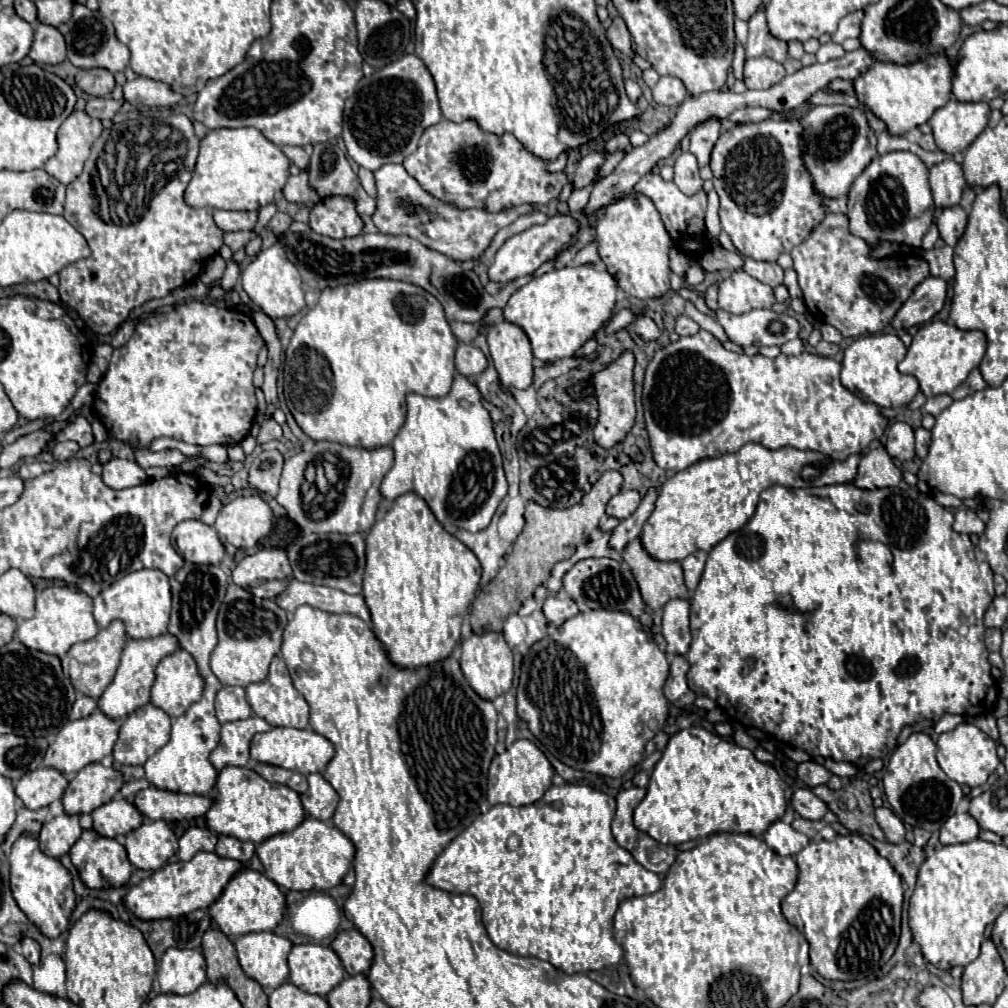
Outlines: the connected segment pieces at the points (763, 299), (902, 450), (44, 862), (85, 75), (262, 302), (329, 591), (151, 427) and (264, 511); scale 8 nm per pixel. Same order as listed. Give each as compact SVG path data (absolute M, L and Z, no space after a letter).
M744 270L726 276L718 288L718 306L730 314L746 314L754 308L772 308L772 302L774 290Z
M894 422L888 428L886 450L892 458L898 458L900 462L914 458L914 432L906 422Z
M24 834L16 840L10 854L10 890L20 906L20 910L28 916L30 922L48 938L58 938L70 926L70 914L76 906L76 894L72 890L70 872L60 864L60 860L44 856L38 848L38 840Z
M104 68L78 70L76 86L90 96L108 96L114 90L114 76Z
M276 240L270 248L262 250L254 258L250 258L248 264L242 270L242 286L244 286L244 292L272 320L290 318L290 316L298 314L306 306L304 292L302 292L302 286L300 284L302 284L300 282L300 274L298 274L296 266L286 256L284 240Z
M296 578L288 580L288 586L284 588L282 594L278 594L274 598L274 602L286 610L286 612L294 612L298 606L308 604L314 606L318 610L324 612L334 612L334 614L356 614L360 616L364 622L370 622L370 612L368 606L364 602L364 598L358 596L350 596L342 590L334 590L328 586L318 586L318 584L308 584L308 582L300 582Z
M190 302L166 314L152 314L136 326L132 338L124 346L112 352L110 366L94 396L96 414L108 428L110 436L130 448L148 446L160 436L196 446L238 444L250 434L258 412L252 374L262 344L264 340L254 320L234 308Z
M238 496L222 506L214 530L222 540L236 548L252 548L272 530L274 516L270 506L258 496Z

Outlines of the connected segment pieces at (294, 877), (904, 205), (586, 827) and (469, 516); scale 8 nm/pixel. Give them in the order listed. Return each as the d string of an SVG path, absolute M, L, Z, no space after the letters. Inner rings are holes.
M312 816L290 832L276 834L256 846L256 854L264 864L266 876L286 890L330 890L338 886L352 866L354 844L334 826Z
M890 152L876 156L854 180L848 194L850 232L870 248L882 242L920 246L934 218L934 202L928 186L928 168L912 152Z
M564 784L564 786L552 786L538 802L528 804L528 806L508 806L508 804L496 804L492 806L486 814L480 814L460 836L456 836L448 848L444 848L444 852L434 860L430 872L426 874L426 884L438 888L438 890L446 890L452 894L470 894L480 902L482 908L482 922L488 930L490 940L512 954L520 954L520 956L534 956L540 960L550 962L552 966L560 968L566 974L578 974L578 972L590 972L590 970L602 970L606 966L614 966L620 958L622 958L622 948L616 944L614 940L614 930L612 930L612 920L614 914L618 910L618 904L628 898L628 896L646 896L646 894L654 894L660 886L662 880L658 878L658 874L646 870L644 866L640 866L632 854L624 848L620 848L610 832L610 822L614 818L616 812L616 800L600 790L594 790L590 786L584 784Z
M458 374L448 396L426 398L408 394L406 402L406 422L392 442L394 464L380 484L382 500L392 502L402 494L416 492L448 532L460 528L480 532L488 528L508 492L508 480L478 388Z

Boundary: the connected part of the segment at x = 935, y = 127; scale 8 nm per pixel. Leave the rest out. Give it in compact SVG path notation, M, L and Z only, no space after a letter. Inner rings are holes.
M952 98L928 120L936 144L946 154L964 152L972 140L988 126L990 108L986 102L958 102Z

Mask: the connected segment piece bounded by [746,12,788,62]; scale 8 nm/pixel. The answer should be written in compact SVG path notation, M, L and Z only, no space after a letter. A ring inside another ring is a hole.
M756 12L750 18L748 28L750 28L750 36L748 36L748 42L746 42L746 58L768 56L776 62L786 60L788 48L786 48L786 44L780 44L780 40L772 40L772 36L768 36L764 12Z

